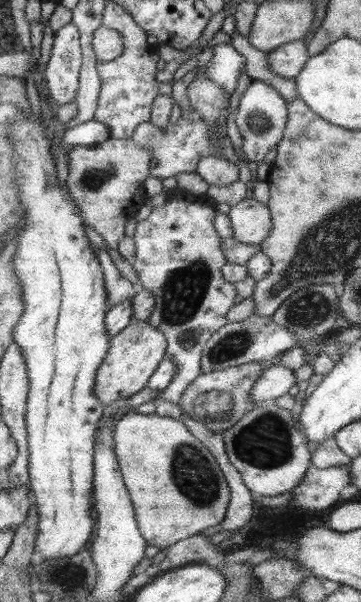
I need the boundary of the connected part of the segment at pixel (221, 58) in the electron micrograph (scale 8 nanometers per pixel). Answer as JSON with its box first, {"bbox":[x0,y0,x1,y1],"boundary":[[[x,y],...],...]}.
{"bbox":[207,44,245,95],"boundary":[[[216,44],[213,58],[207,64],[207,75],[224,91],[228,91],[232,95],[245,65],[245,58],[232,45]]]}

